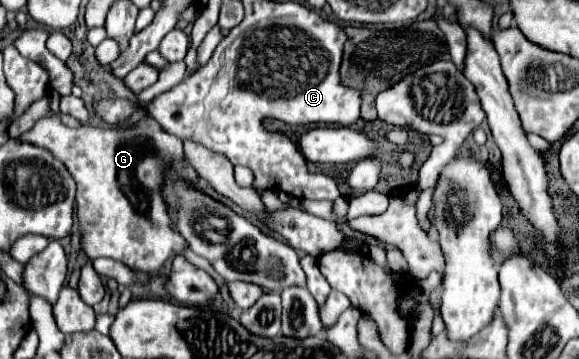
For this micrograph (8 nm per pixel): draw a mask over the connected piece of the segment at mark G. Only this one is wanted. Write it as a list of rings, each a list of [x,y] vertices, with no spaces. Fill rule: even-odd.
[[[53,114],[37,120],[29,132],[19,136],[19,142],[49,150],[75,178],[81,244],[91,260],[109,256],[129,268],[153,272],[185,248],[185,240],[173,230],[159,194],[163,166],[183,158],[183,144],[157,126],[153,118],[147,116],[131,128],[83,126],[73,130]]]

